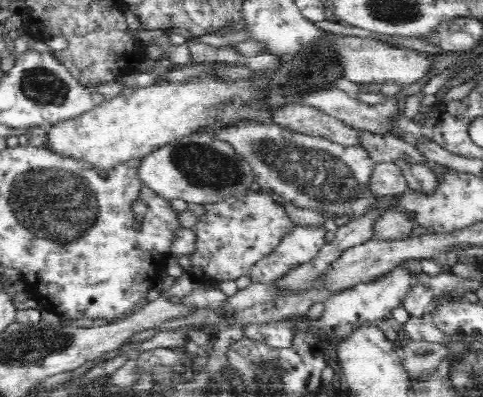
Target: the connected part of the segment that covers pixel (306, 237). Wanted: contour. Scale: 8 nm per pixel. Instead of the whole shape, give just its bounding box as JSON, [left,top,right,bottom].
[249,227,325,284]

